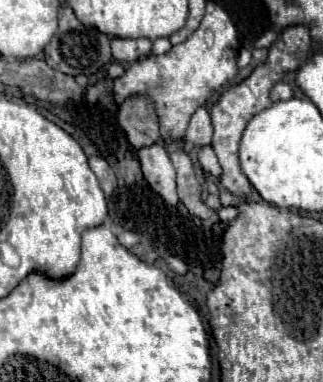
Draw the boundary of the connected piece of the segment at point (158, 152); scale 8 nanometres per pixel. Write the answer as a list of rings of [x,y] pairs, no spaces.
[[[155,142],[153,146],[143,146],[141,150],[137,150],[137,156],[149,186],[157,194],[161,194],[167,204],[175,206],[179,202],[177,190],[175,190],[175,168],[163,144]]]

